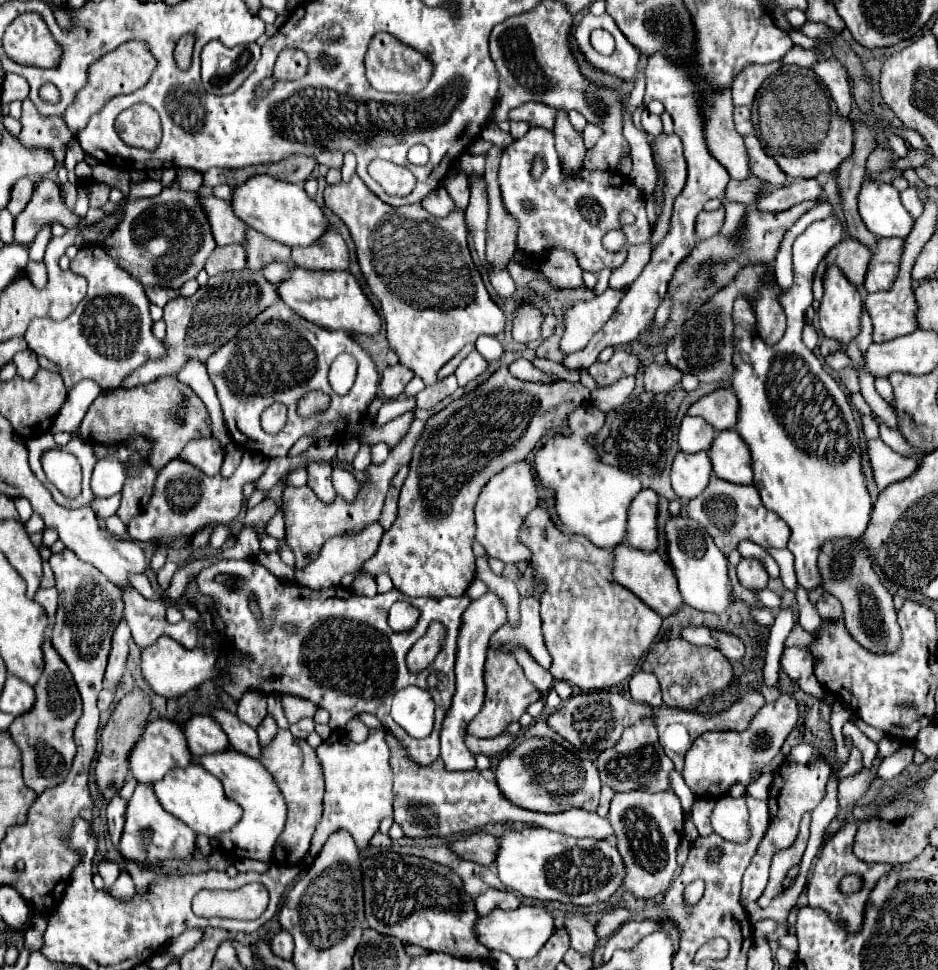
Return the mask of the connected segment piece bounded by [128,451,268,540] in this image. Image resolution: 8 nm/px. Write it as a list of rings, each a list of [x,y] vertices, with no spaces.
[[[245,451],[242,464],[238,468],[236,478],[222,478],[222,476],[204,476],[192,464],[184,464],[184,460],[176,458],[168,462],[154,484],[154,494],[146,506],[146,510],[136,516],[128,524],[128,534],[138,540],[152,540],[152,538],[174,538],[174,536],[194,536],[194,532],[202,530],[206,524],[228,524],[232,522],[244,504],[242,488],[247,482],[258,480],[267,468],[267,458]]]

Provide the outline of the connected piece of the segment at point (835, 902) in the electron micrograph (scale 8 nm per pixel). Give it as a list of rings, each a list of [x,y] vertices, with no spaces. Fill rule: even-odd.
[[[850,820],[842,830],[838,830],[830,840],[840,840],[840,842],[830,842],[828,846],[822,848],[820,858],[812,870],[812,880],[808,884],[808,904],[814,908],[822,908],[830,914],[832,920],[836,922],[846,922],[844,928],[848,928],[848,932],[858,932],[862,928],[862,912],[864,912],[864,904],[870,896],[870,890],[874,888],[876,880],[884,874],[888,874],[888,870],[892,868],[892,864],[868,864],[862,862],[854,856],[852,852],[852,838],[856,836],[856,828],[858,824],[854,820]],[[848,874],[860,876],[860,880],[864,880],[864,888],[860,888],[860,892],[852,894],[852,896],[844,896],[840,892],[840,880]]]

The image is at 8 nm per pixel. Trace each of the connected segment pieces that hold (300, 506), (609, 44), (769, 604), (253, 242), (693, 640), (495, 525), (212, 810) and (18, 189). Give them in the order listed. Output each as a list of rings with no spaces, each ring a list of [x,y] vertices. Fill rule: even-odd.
[[[414,419],[405,437],[392,448],[386,462],[380,466],[368,466],[368,470],[366,470],[368,480],[366,480],[366,484],[360,484],[360,492],[356,494],[356,500],[352,500],[352,504],[348,504],[348,500],[340,500],[340,496],[336,496],[336,500],[332,504],[324,504],[308,486],[302,486],[302,488],[286,486],[284,488],[280,506],[284,508],[286,542],[292,548],[292,552],[296,554],[296,568],[302,568],[302,562],[312,562],[328,538],[346,534],[346,532],[358,532],[366,524],[378,520],[382,504],[384,504],[384,496],[388,492],[388,484],[390,484],[392,476],[398,472],[398,468],[402,464],[410,462],[412,446],[416,444],[416,440],[420,436],[422,426],[424,426],[422,420]]]
[[[594,30],[590,36],[590,44],[600,54],[612,54],[614,52],[614,38],[606,30]]]
[[[768,588],[756,592],[756,598],[758,598],[766,608],[770,608],[770,610],[778,610],[778,608],[780,608],[780,598],[778,598],[778,594],[770,592]]]
[[[248,228],[248,244],[244,244],[244,250],[248,252],[248,266],[252,270],[260,270],[264,264],[270,262],[288,262],[290,260],[290,248],[274,242],[260,232]]]
[[[686,626],[680,630],[680,638],[688,640],[690,644],[708,644],[716,646],[716,642],[710,636],[710,630],[706,626]]]
[[[522,460],[514,462],[496,476],[488,480],[488,484],[482,488],[478,502],[476,502],[476,540],[484,546],[486,554],[490,558],[498,558],[502,562],[530,562],[530,552],[520,544],[518,532],[524,522],[524,516],[532,512],[532,508],[538,506],[538,486],[532,472],[532,466]]]
[[[198,762],[188,764],[188,768],[172,768],[168,776],[164,776],[164,780],[158,780],[152,786],[162,808],[188,824],[196,834],[206,834],[210,838],[218,836],[220,832],[232,828],[232,824],[236,824],[236,820],[240,820],[242,816],[240,806],[226,800],[222,782],[208,770],[204,770]]]
[[[28,178],[16,180],[16,184],[12,186],[12,192],[10,192],[10,202],[6,206],[12,216],[18,216],[24,210],[24,206],[28,204],[28,200],[32,196],[32,188],[34,188],[34,184]]]

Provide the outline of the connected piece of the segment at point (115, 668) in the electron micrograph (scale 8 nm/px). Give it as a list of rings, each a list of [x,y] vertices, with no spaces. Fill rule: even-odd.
[[[124,618],[124,620],[120,620],[120,624],[116,626],[116,632],[112,636],[112,650],[108,656],[108,668],[106,668],[106,676],[104,676],[108,686],[112,686],[112,688],[122,678],[124,664],[128,658],[128,642],[130,642],[130,628]]]

